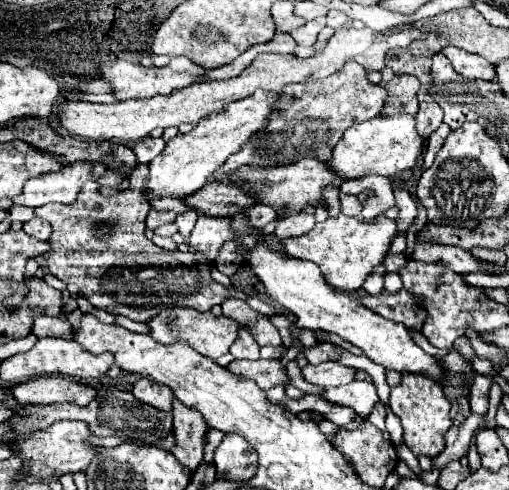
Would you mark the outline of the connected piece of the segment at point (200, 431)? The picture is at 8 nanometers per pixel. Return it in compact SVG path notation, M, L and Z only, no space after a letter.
M177 398L173 400L173 430L175 430L175 446L171 448L173 456L189 468L191 474L203 462L203 440L207 434L205 420L197 410L185 406Z

